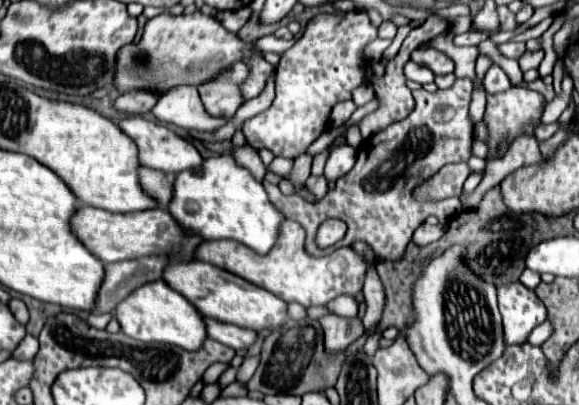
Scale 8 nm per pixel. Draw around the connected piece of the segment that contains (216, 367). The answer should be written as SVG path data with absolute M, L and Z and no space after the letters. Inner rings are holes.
M214 363L214 365L204 373L204 377L202 377L204 385L210 385L210 383L218 381L218 377L222 375L222 371L224 371L226 367L228 367L228 365L224 365L224 363Z

